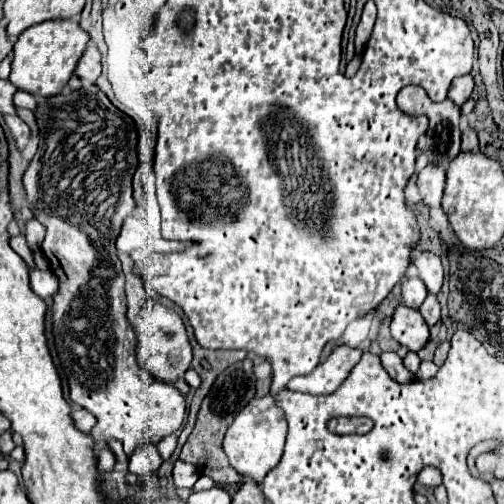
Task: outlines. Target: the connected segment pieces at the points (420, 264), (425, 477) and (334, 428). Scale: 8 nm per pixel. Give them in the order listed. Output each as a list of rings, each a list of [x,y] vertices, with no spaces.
[[[420,249],[412,251],[412,263],[418,267],[420,271],[420,279],[424,281],[428,293],[438,295],[444,283],[444,267],[438,255],[434,253],[426,253]]]
[[[424,467],[420,473],[418,473],[418,483],[420,485],[426,485],[426,487],[436,487],[442,483],[442,475],[436,467]]]
[[[336,417],[336,419],[332,419],[330,421],[330,425],[328,425],[328,429],[332,431],[332,433],[360,433],[360,435],[364,435],[364,433],[368,433],[370,429],[372,429],[372,419],[368,419],[368,417]]]

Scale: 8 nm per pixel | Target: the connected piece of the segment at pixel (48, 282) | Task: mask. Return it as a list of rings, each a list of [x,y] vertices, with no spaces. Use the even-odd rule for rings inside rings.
[[[32,269],[30,271],[30,285],[32,291],[42,297],[48,299],[58,291],[58,277],[52,271],[40,271],[40,269]]]

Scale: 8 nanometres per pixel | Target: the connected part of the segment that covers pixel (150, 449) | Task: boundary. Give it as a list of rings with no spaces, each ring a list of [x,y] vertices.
[[[142,445],[136,447],[136,451],[129,457],[128,470],[134,475],[146,475],[156,471],[162,465],[162,457],[156,449],[156,445]]]

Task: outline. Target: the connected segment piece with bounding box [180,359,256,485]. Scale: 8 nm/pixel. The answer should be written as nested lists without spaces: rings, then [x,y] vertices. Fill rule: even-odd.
[[[244,359],[244,361],[238,361],[234,365],[230,365],[226,371],[222,371],[216,379],[216,383],[212,385],[210,393],[206,395],[206,399],[202,401],[202,407],[198,411],[198,419],[196,419],[196,427],[194,431],[190,433],[190,439],[186,441],[186,445],[182,447],[182,453],[180,453],[180,461],[186,461],[186,463],[194,463],[198,467],[198,471],[202,475],[210,475],[214,479],[214,483],[222,485],[222,483],[228,483],[228,485],[236,485],[236,483],[242,483],[244,477],[238,475],[228,459],[226,459],[226,453],[222,451],[222,439],[224,439],[224,433],[226,429],[232,425],[234,417],[248,405],[248,401],[254,397],[256,393],[256,377],[254,377],[254,365],[250,359]]]

